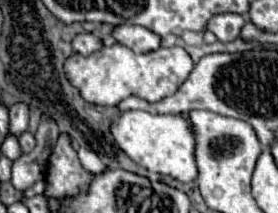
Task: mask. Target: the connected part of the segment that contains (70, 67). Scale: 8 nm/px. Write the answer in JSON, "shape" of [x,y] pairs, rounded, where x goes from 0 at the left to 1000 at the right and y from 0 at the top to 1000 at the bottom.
{"shape":[[[414,207],[414,216],[371,216],[327,263],[263,254],[234,291],[241,366],[255,366],[255,394],[284,413],[291,451],[327,488],[378,488],[414,498],[442,460],[486,441],[536,479],[572,479],[615,441],[673,376],[680,338],[694,329],[694,282],[651,216],[622,225],[565,225],[522,254],[486,254],[457,216]]]}

